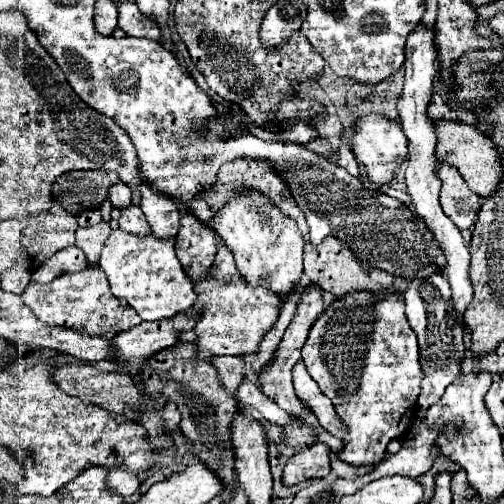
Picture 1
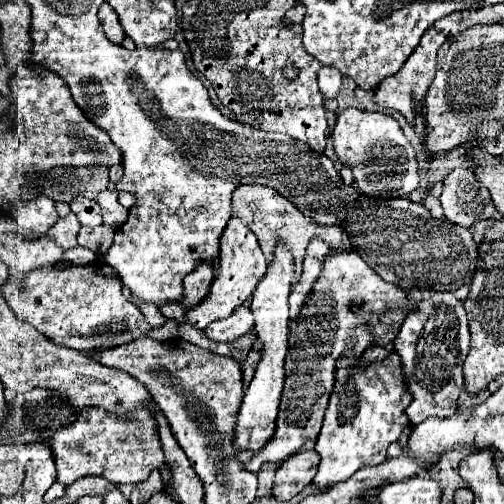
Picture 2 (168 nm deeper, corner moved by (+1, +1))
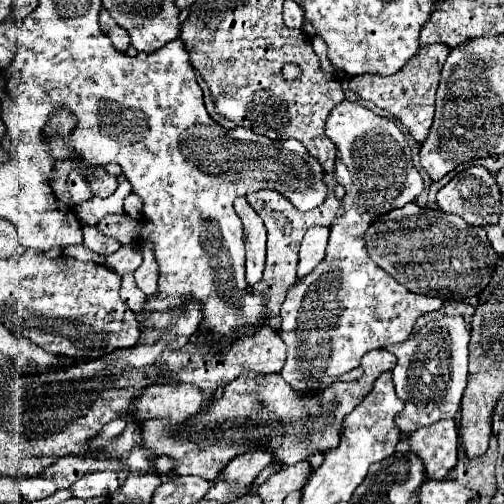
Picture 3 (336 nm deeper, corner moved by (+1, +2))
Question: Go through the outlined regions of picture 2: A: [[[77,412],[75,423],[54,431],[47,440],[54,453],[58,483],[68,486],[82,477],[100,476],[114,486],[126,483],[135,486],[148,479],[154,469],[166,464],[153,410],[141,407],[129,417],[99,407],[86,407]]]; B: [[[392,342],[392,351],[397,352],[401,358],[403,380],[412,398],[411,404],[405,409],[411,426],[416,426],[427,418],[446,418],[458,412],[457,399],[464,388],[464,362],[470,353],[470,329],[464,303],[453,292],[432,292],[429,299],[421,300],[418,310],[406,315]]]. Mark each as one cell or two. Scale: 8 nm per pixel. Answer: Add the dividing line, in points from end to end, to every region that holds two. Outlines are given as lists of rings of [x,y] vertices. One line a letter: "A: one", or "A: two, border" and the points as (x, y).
A: one
B: one

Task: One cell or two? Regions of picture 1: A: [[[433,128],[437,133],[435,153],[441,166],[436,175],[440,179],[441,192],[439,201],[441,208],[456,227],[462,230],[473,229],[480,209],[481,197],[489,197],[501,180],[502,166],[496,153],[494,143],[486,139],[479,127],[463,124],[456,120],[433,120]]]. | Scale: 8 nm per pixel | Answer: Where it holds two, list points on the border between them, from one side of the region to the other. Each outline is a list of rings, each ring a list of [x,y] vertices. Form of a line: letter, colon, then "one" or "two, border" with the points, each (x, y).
A: two, border (441, 163), (449, 163), (459, 173), (465, 184), (473, 192), (481, 196)

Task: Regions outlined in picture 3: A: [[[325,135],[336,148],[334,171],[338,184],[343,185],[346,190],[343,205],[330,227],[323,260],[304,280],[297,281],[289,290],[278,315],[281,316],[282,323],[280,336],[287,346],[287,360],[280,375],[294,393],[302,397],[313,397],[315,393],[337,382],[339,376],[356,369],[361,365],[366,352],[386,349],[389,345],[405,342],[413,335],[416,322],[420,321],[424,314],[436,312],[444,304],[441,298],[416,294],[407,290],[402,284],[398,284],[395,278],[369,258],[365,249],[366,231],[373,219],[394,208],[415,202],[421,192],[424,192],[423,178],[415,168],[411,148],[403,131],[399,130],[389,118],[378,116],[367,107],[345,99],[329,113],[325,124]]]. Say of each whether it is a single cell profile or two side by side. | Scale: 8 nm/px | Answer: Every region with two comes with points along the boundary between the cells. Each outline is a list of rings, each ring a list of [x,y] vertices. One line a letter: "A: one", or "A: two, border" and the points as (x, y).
A: one

